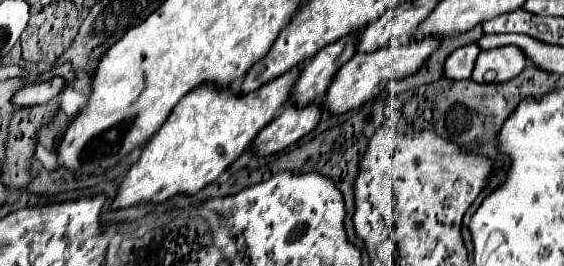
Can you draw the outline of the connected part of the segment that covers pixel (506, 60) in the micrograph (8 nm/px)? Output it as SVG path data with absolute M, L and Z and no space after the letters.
M519 46L483 50L475 62L475 70L471 78L475 82L485 82L483 74L487 70L495 70L497 72L495 82L507 82L509 78L515 78L517 74L521 74L525 64L527 64L527 56Z

